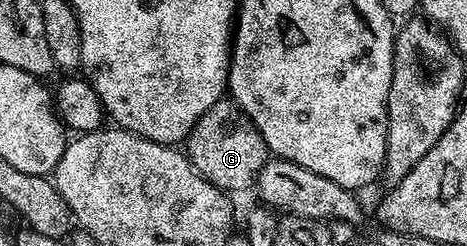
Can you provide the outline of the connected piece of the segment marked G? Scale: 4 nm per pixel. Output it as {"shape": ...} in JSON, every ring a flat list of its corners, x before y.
{"shape":[[231,98,214,102,214,106,198,118,186,141,186,155,199,176,229,194,240,192,243,188,251,189,264,163,270,159,262,134]]}

